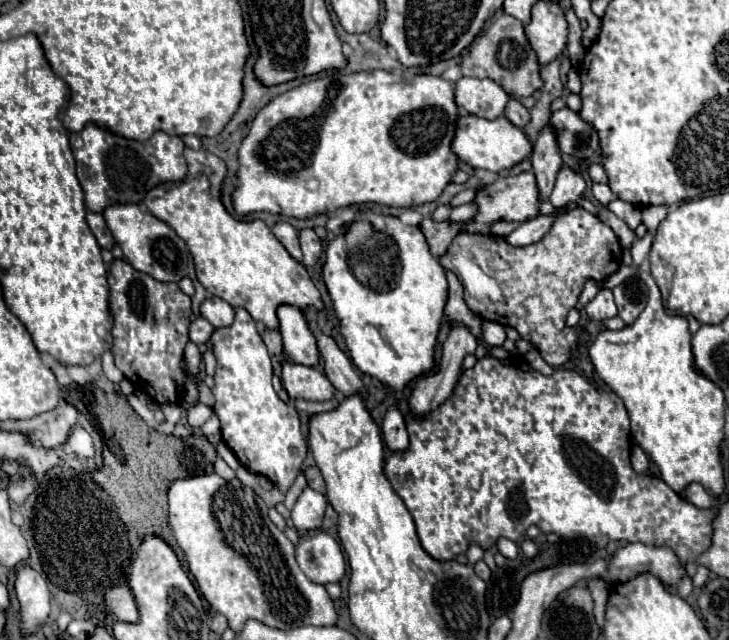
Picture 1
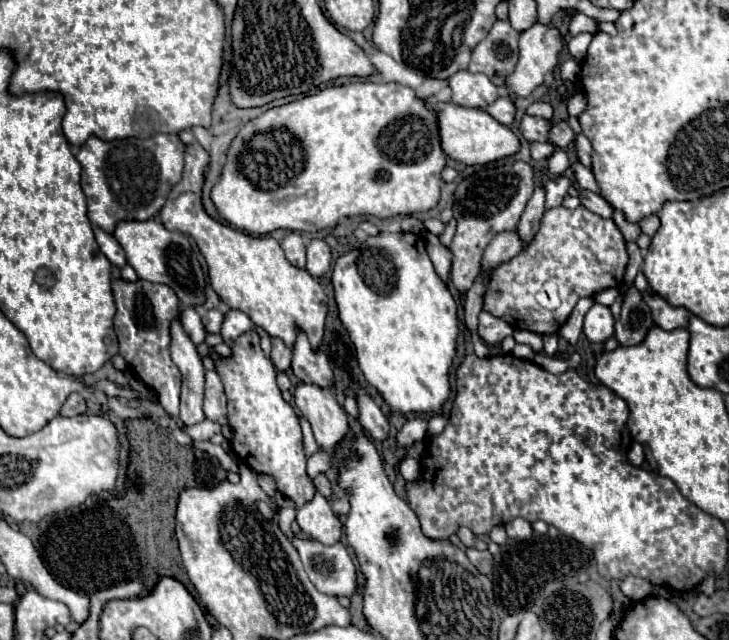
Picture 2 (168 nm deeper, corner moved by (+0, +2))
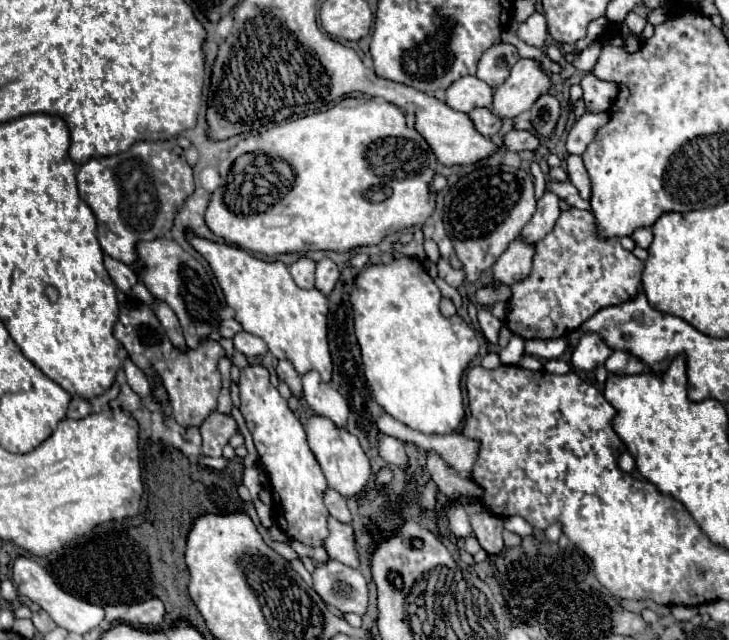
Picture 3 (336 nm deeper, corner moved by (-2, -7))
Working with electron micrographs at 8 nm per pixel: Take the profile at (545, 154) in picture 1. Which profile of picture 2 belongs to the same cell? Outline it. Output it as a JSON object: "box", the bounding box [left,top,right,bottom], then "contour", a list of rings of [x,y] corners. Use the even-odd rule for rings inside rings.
{"box":[518,186,546,242],"contour":[[[536,186],[536,188],[534,188],[534,194],[532,194],[532,198],[528,200],[526,210],[524,210],[522,218],[520,218],[518,234],[520,234],[526,242],[532,240],[532,234],[536,234],[538,224],[540,224],[540,218],[542,218],[544,210],[546,210],[546,206],[544,206],[544,196],[546,196],[544,186]]]}

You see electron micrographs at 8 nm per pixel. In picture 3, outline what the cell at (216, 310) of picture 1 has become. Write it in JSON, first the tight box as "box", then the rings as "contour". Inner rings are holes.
{"box":[234,331,268,357],"contour":[[[240,331],[234,337],[234,347],[236,347],[236,351],[244,353],[246,357],[262,357],[268,351],[266,343],[260,337],[256,337],[256,335],[248,333],[248,331]]]}

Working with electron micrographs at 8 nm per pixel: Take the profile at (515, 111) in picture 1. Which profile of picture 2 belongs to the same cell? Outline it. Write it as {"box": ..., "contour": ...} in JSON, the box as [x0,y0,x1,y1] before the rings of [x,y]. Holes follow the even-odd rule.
{"box":[486,98,516,126],"contour":[[[498,98],[492,106],[486,106],[486,112],[490,116],[494,116],[500,124],[510,126],[514,122],[514,114],[516,114],[516,106],[512,102],[512,98]]]}

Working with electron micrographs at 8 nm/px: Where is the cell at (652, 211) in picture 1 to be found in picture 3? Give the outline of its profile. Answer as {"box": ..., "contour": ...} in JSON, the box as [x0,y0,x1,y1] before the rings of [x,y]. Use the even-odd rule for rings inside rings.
{"box":[632,229,652,249],"contour":[[[636,229],[632,233],[632,241],[642,247],[642,249],[648,249],[648,245],[652,243],[652,231],[650,229]]]}

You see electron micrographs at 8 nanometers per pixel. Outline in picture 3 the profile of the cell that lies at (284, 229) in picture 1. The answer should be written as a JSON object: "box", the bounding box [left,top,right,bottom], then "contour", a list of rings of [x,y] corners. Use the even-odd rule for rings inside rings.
{"box":[290,257,316,289],"contour":[[[300,257],[296,263],[290,265],[290,275],[292,275],[292,279],[296,281],[298,287],[312,289],[314,277],[316,277],[316,263],[308,257]]]}

